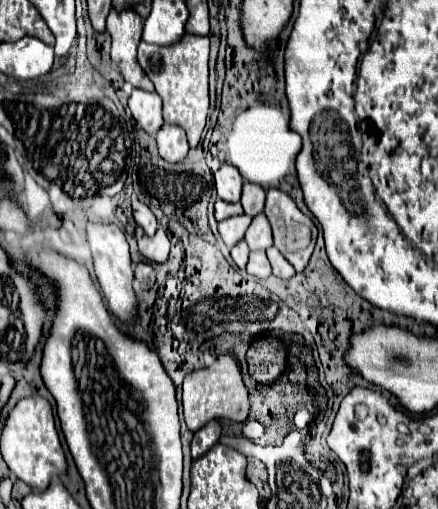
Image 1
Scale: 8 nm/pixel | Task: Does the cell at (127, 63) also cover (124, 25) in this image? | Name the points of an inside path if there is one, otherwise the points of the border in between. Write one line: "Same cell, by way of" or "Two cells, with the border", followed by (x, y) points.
Same cell, by way of (123, 44)

